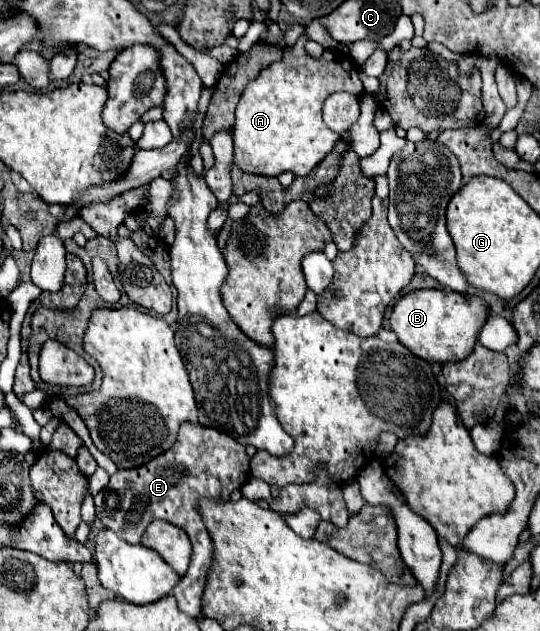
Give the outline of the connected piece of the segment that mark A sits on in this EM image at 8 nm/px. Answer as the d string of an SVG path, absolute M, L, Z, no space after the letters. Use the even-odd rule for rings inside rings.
M301 35L293 47L285 47L283 59L265 67L257 79L253 79L237 105L237 119L233 127L233 141L235 141L235 157L233 163L255 175L269 175L277 177L283 171L291 171L293 175L309 175L309 171L325 159L333 151L333 147L341 141L341 135L325 127L321 119L321 105L329 93L347 91L347 93L363 93L363 85L357 73L357 67L351 63L349 57L343 57L335 51L325 51L319 59L313 59L305 53L307 37Z

